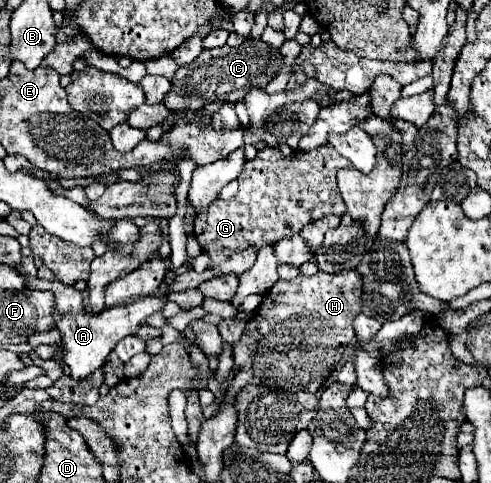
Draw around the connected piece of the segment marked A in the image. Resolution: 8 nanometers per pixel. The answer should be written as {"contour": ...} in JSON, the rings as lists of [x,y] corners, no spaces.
{"contour":[[[26,279],[26,287],[28,289],[40,289],[40,291],[52,291],[54,299],[56,299],[56,321],[58,321],[58,329],[62,333],[62,347],[64,347],[64,363],[70,367],[72,377],[82,381],[86,379],[90,373],[94,373],[96,369],[100,369],[108,357],[108,353],[116,347],[116,343],[120,339],[124,339],[126,335],[132,335],[138,331],[138,327],[142,323],[146,323],[146,317],[150,317],[152,313],[160,311],[164,307],[164,299],[158,297],[142,297],[130,305],[122,305],[122,307],[112,307],[112,309],[104,309],[98,315],[90,315],[84,311],[84,299],[82,293],[76,287],[68,287],[60,281],[44,281],[44,279],[34,279],[28,281]]]}

